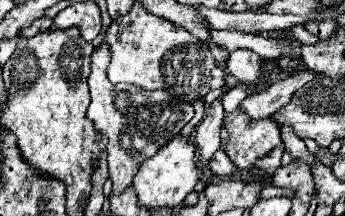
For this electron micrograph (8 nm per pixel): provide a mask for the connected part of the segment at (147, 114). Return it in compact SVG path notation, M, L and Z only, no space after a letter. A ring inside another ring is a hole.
M107 43L101 45L93 53L91 75L89 75L89 89L91 89L91 105L87 109L87 117L93 119L93 125L103 131L109 139L107 143L107 163L109 163L109 179L113 181L113 193L121 193L125 187L131 185L133 175L137 173L139 165L153 157L163 143L173 139L181 133L181 129L193 117L193 105L169 95L167 91L145 91L143 87L137 89L129 87L119 92L119 85L109 83L105 75L105 67L109 65L109 49ZM125 97L125 99L119 99Z

